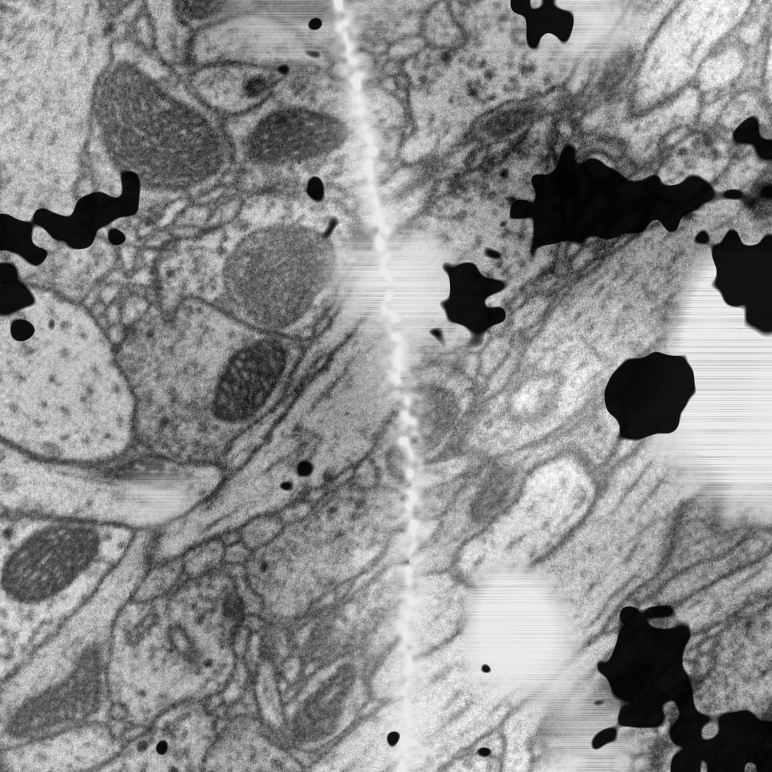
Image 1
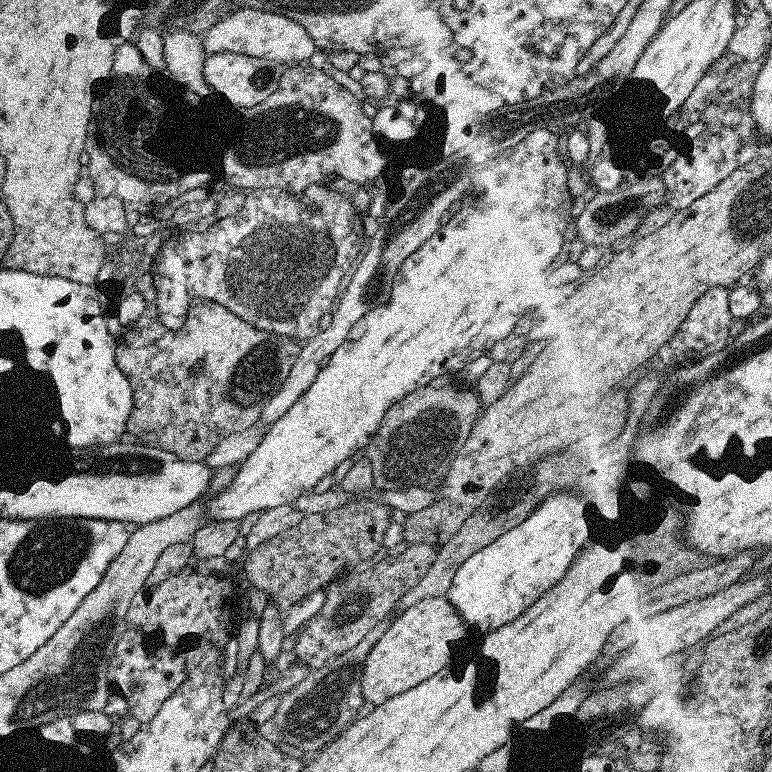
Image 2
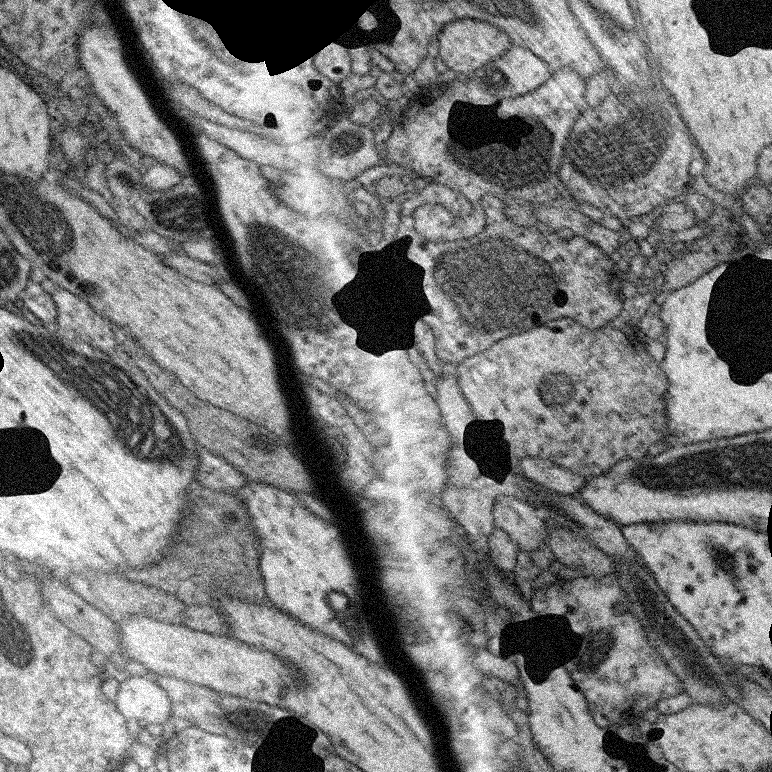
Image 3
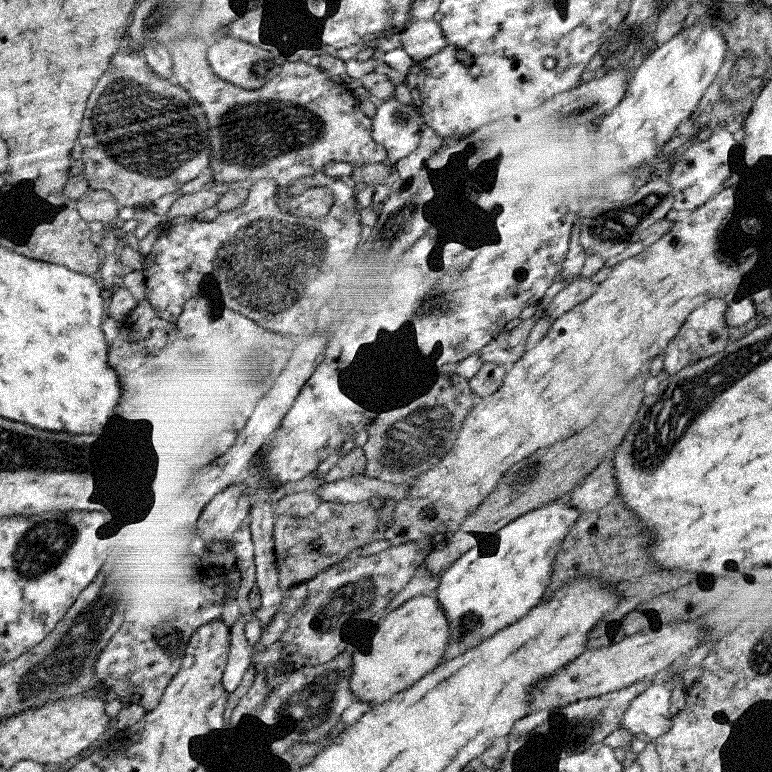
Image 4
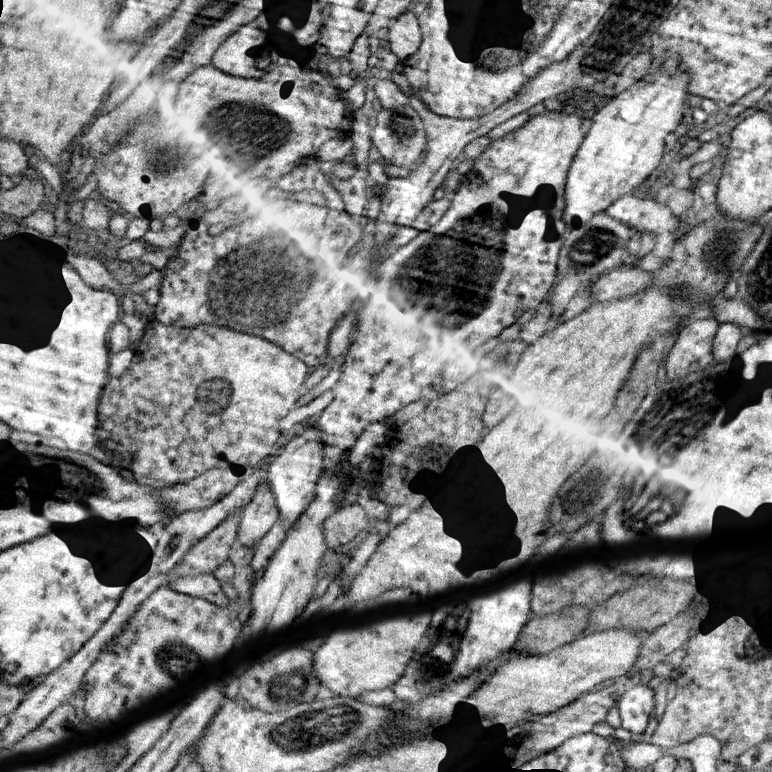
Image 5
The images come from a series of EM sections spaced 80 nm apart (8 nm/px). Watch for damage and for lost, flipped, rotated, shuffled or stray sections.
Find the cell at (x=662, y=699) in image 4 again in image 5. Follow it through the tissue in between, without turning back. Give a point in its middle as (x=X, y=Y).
(x=634, y=706)

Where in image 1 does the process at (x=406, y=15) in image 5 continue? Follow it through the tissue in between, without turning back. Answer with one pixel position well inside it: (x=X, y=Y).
(x=440, y=30)

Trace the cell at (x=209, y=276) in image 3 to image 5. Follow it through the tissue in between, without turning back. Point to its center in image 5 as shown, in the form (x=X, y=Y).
(x=623, y=281)

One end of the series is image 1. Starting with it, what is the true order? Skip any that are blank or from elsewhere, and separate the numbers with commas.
1, 2, 4, 3, 5

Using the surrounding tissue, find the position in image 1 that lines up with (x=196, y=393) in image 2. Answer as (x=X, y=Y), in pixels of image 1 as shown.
(x=194, y=399)

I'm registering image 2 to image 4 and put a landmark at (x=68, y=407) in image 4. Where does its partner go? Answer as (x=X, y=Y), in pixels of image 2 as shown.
(x=71, y=414)

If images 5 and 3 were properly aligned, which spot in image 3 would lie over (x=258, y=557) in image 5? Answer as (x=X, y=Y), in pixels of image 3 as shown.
(x=510, y=544)

